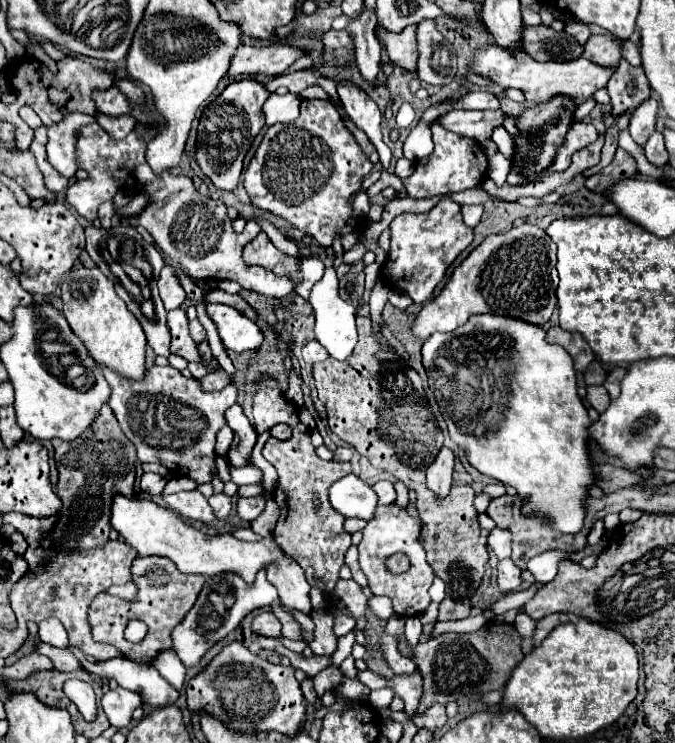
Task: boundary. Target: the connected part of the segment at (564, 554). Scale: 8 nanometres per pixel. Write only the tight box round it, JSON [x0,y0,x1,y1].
[528,550,578,582]

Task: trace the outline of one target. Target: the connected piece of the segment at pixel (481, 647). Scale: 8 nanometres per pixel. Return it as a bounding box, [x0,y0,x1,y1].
[416,624,522,714]

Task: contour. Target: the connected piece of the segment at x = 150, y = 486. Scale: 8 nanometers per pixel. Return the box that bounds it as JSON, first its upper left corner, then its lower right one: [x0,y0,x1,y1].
[140,472,168,494]

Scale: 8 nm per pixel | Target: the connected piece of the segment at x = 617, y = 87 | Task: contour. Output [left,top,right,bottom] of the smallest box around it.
[606,58,650,114]

